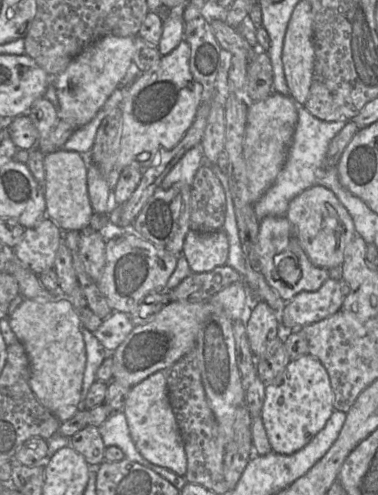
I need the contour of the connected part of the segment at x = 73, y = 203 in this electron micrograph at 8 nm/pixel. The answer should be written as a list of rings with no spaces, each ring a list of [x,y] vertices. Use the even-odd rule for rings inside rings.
[[[56,150],[43,158],[45,180],[42,190],[45,198],[46,216],[63,231],[83,231],[90,229],[93,210],[87,191],[88,156],[74,151]]]

